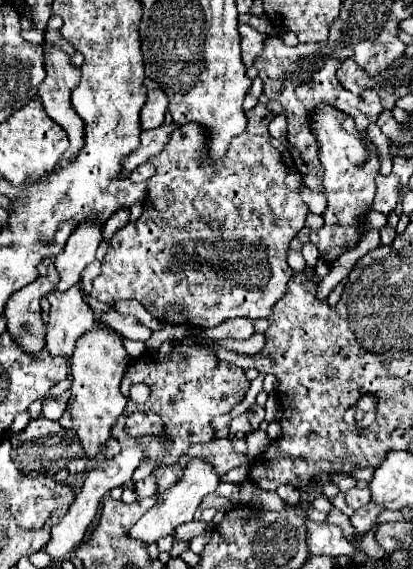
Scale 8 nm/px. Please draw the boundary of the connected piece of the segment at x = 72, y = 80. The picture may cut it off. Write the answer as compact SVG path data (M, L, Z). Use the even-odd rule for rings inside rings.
M44 45L44 49L46 49L46 79L38 87L38 95L42 99L42 105L48 113L48 117L52 121L56 121L68 133L68 139L70 139L70 149L62 155L58 165L50 171L50 173L54 173L54 171L58 171L58 167L66 167L66 163L70 159L74 159L74 155L78 155L78 151L82 151L82 143L84 143L82 131L84 131L84 127L82 127L82 119L78 119L78 115L76 115L76 111L70 103L70 95L72 95L74 87L80 83L80 69L74 69L70 57L66 53L62 53L60 49L48 47L48 45Z

